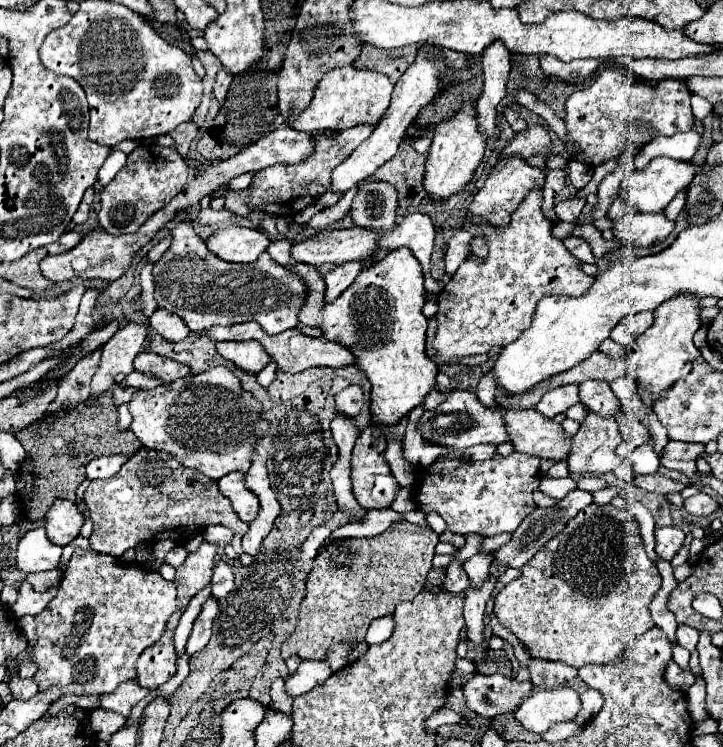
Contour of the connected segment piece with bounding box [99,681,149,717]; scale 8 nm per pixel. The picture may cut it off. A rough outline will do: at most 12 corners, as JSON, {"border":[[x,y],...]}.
{"border":[[137,681],[121,683],[113,693],[101,695],[103,709],[129,717],[149,691]]}

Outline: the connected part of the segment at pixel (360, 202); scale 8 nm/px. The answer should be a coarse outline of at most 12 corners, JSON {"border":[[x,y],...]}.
{"border":[[383,181],[359,183],[351,205],[357,227],[395,225],[397,191]]}

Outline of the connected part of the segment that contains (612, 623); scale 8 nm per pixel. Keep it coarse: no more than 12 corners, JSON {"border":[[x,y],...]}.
{"border":[[587,505],[495,595],[531,657],[615,665],[661,575]]}

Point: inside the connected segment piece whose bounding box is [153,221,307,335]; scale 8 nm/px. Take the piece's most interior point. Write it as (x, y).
(190, 281)

